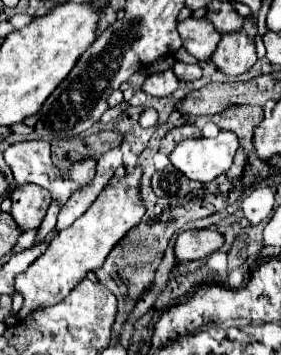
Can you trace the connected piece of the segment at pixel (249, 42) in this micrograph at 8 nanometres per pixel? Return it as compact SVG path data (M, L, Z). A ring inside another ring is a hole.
M245 19L245 27L237 35L223 35L217 53L211 57L215 69L231 77L249 71L257 61L255 35L257 27L251 19Z

